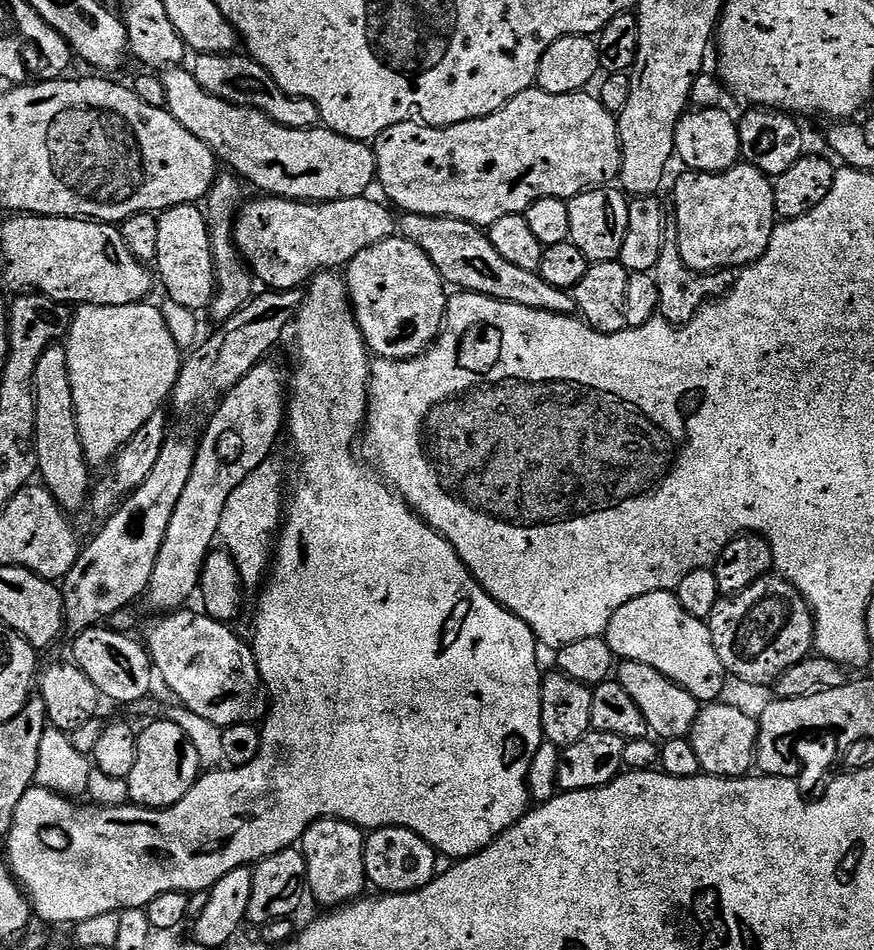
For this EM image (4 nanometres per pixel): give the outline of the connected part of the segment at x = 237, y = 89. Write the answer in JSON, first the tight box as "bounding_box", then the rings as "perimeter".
{"bounding_box":[194,54,320,128],"perimeter":[[[200,54],[195,57],[196,68],[194,75],[196,81],[212,96],[228,100],[232,104],[238,104],[241,108],[253,108],[262,114],[266,114],[274,122],[284,124],[288,128],[314,128],[320,124],[318,106],[301,96],[291,96],[286,90],[282,90],[266,74],[266,70],[257,60],[247,54]]]}

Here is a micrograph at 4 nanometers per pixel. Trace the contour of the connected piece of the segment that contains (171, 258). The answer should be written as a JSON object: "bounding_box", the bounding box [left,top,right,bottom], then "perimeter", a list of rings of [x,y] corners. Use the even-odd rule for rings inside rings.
{"bounding_box":[154,204,216,314],"perimeter":[[[183,204],[167,208],[158,216],[158,254],[154,272],[158,284],[164,287],[164,296],[195,314],[202,313],[216,294],[216,267],[212,257],[212,239],[208,222],[196,204]],[[156,267],[156,268],[155,268]],[[160,275],[160,276],[159,276]]]}

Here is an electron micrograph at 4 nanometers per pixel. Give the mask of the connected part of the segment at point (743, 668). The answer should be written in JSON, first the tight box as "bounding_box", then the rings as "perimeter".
{"bounding_box":[706,574,816,685],"perimeter":[[[779,574],[758,578],[733,596],[721,596],[706,623],[725,673],[748,684],[771,685],[790,666],[808,659],[816,639],[816,623],[803,594]]]}

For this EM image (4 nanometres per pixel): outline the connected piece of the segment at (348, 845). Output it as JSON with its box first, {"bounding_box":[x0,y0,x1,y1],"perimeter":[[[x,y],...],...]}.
{"bounding_box":[302,820,369,910],"perimeter":[[[319,820],[314,822],[304,832],[302,851],[308,878],[307,891],[320,904],[325,904],[325,909],[335,910],[343,905],[351,904],[353,900],[361,899],[365,895],[364,886],[369,883],[366,866],[364,865],[365,833],[356,824],[345,820]]]}

